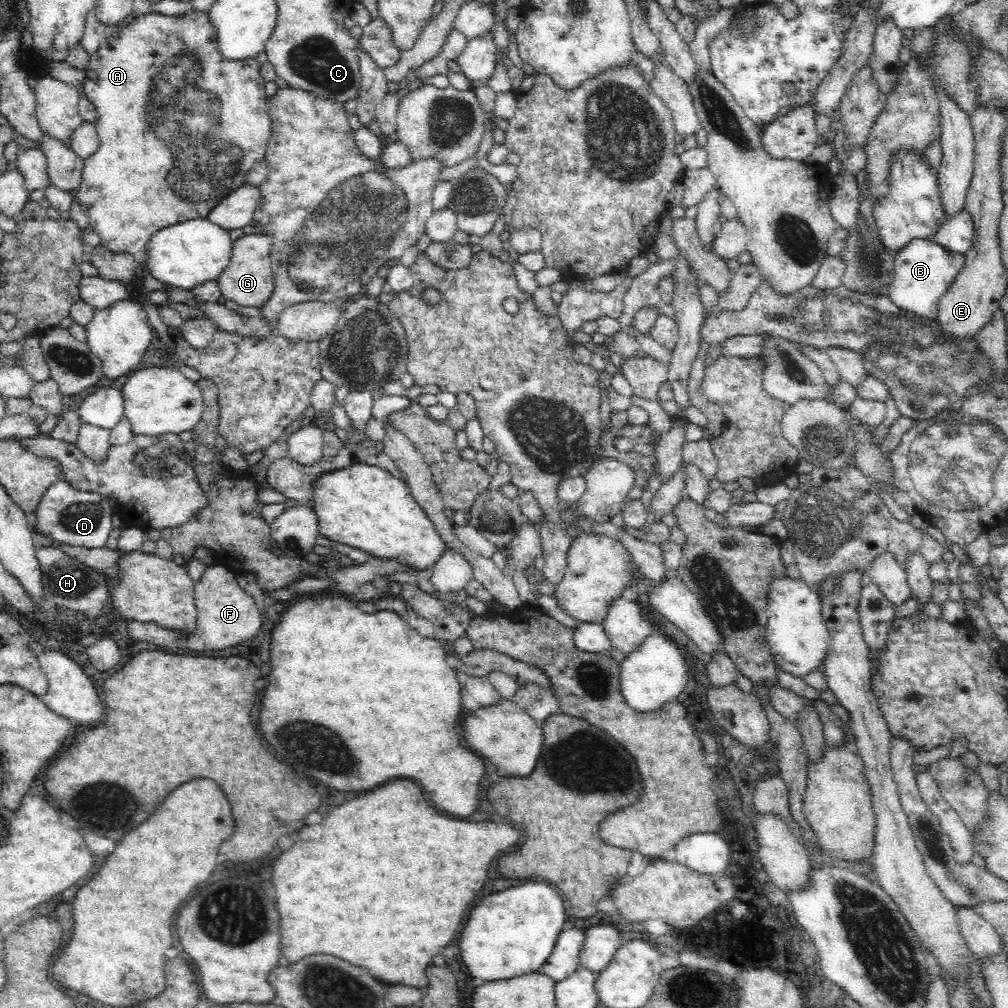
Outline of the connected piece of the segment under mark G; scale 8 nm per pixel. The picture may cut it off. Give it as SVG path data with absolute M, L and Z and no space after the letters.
M254 233L244 234L234 240L228 266L216 280L221 290L221 296L234 300L240 306L254 307L260 307L270 298L274 288L271 243L271 236Z

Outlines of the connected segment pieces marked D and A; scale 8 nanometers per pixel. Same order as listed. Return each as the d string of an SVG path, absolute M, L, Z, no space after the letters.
M57 480L39 500L34 513L27 515L30 526L33 524L39 534L49 534L53 540L69 544L71 547L97 549L106 546L112 526L112 516L116 506L106 497L95 492L82 492L65 480Z
M194 8L187 14L163 15L151 10L147 14L133 15L118 26L114 36L108 37L104 44L100 44L85 68L86 77L83 84L84 95L97 110L97 119L94 123L100 145L93 155L83 159L81 182L78 184L75 198L88 215L89 226L100 236L102 246L113 253L131 254L141 267L145 264L148 243L155 232L181 221L206 217L230 192L234 192L238 186L245 183L248 171L256 162L265 158L265 150L268 149L273 133L272 119L267 111L266 80L260 76L260 67L255 58L226 60L219 51L216 30L211 26L208 12L200 12Z

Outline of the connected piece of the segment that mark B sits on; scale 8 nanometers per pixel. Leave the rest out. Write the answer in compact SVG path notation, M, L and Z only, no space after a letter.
M911 240L895 254L887 295L898 308L936 321L939 300L950 288L964 263L965 256L962 253L950 252L934 240Z

